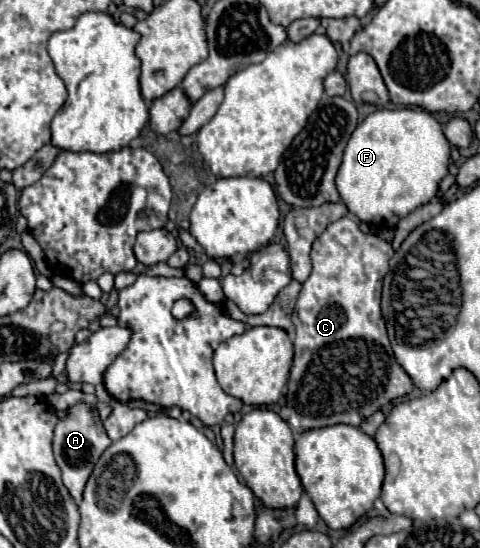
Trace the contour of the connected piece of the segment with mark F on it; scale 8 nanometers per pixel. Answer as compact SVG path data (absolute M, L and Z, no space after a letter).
M384 108L366 116L352 132L336 176L336 186L342 202L354 216L368 224L384 224L392 228L400 218L408 216L418 206L428 204L436 196L438 182L448 174L448 164L450 142L444 138L440 122L430 112L416 112L412 108Z

